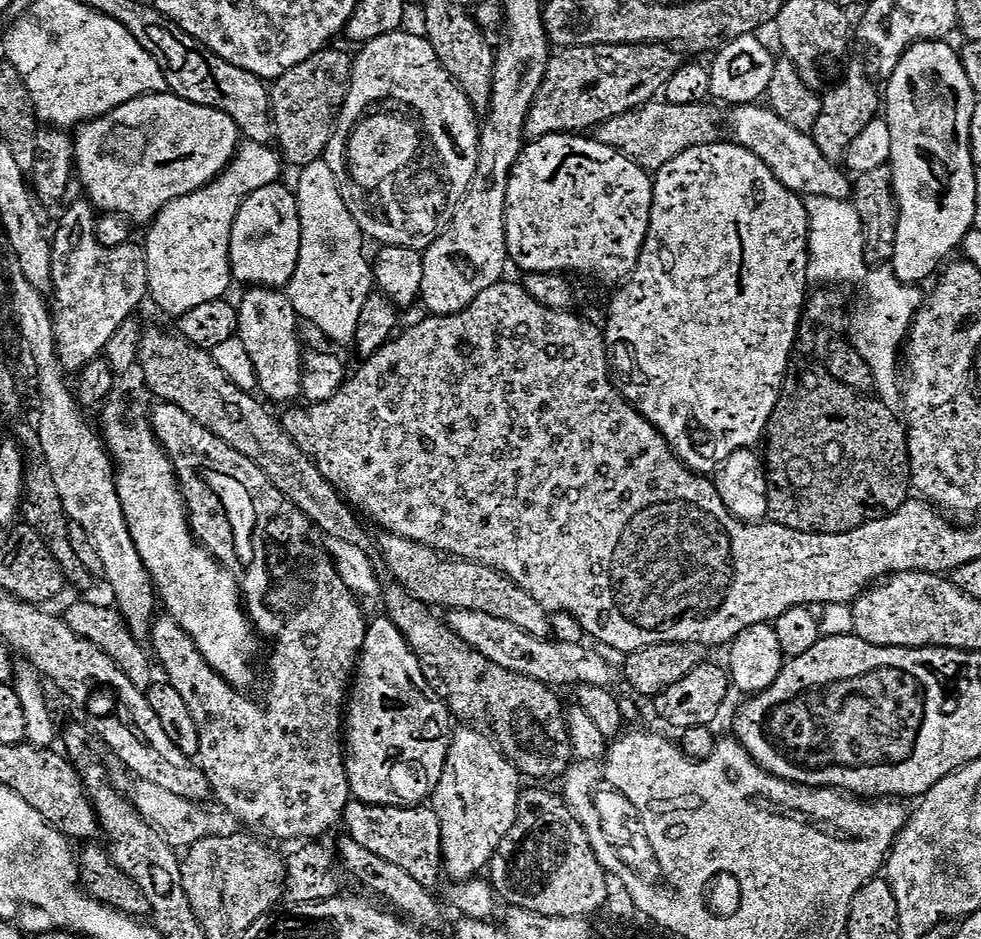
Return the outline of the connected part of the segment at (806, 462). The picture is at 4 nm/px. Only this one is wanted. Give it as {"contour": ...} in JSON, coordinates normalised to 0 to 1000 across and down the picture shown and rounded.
{"contour":[[[836,394],[827,405],[822,397],[804,398],[799,404],[799,410],[793,424],[793,432],[789,432],[789,441],[783,450],[781,473],[783,469],[783,486],[781,485],[781,506],[783,508],[783,548],[782,553],[789,558],[796,558],[805,564],[819,567],[833,567],[834,569],[854,569],[865,567],[879,560],[885,554],[894,554],[913,545],[925,537],[928,531],[928,517],[930,514],[930,497],[926,487],[926,462],[923,453],[915,446],[914,440],[899,429],[892,421],[872,417],[866,411],[850,403],[847,396]]]}

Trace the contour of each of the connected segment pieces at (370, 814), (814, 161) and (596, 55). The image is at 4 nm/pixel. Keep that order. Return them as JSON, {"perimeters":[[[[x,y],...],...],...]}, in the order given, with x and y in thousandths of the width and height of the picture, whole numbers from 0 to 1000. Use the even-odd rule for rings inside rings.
{"perimeters":[[[[359,850],[351,864],[349,882],[365,901],[377,905],[377,909],[385,909],[385,914],[393,914],[393,918],[402,918],[402,922],[414,927],[424,938],[440,944],[444,936],[450,936],[453,923],[451,884],[439,859],[400,860],[397,856],[374,856]]],[[[751,111],[740,124],[740,132],[746,135],[745,148],[765,160],[779,176],[787,182],[806,204],[817,210],[837,209],[838,211],[854,211],[864,213],[871,199],[863,182],[855,183],[853,176],[843,170],[828,150],[827,144],[818,138],[809,138],[805,130],[797,130],[793,121],[786,114],[769,111]],[[779,114],[779,115],[775,115]]],[[[607,47],[568,54],[539,114],[535,146],[543,150],[574,141],[595,143],[630,121],[666,110],[695,69],[689,55],[688,50],[679,47]]]]}

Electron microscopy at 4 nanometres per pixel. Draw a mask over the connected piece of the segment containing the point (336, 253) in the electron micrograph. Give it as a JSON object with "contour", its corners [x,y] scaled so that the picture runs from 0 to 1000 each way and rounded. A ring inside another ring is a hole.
{"contour":[[[333,169],[316,173],[316,177],[305,180],[303,187],[306,188],[300,195],[300,208],[306,233],[306,265],[300,292],[292,304],[292,312],[311,346],[319,345],[332,361],[339,362],[343,366],[358,367],[363,360],[369,326],[373,326],[373,317],[381,310],[379,281],[371,274],[373,252],[349,211],[347,196],[340,190],[340,181],[336,181]]]}

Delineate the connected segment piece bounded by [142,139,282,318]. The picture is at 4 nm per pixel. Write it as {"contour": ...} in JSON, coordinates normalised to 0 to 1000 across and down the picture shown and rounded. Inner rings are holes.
{"contour":[[[246,148],[241,155],[241,164],[236,171],[216,195],[203,200],[201,204],[174,213],[167,223],[159,227],[158,234],[150,244],[151,257],[146,257],[145,263],[151,289],[151,315],[165,331],[172,332],[175,339],[182,339],[186,334],[190,334],[190,330],[198,330],[198,326],[226,319],[233,314],[232,306],[238,306],[239,302],[236,285],[232,282],[239,232],[249,212],[259,207],[259,202],[267,202],[286,191],[285,179],[287,180],[286,167],[274,154]]]}

